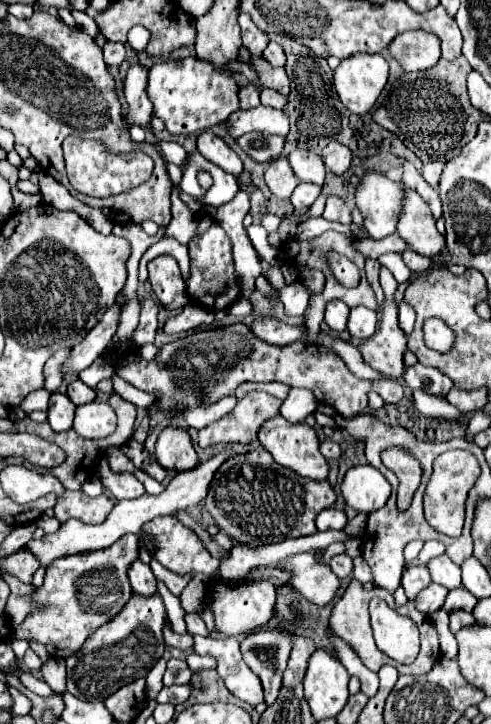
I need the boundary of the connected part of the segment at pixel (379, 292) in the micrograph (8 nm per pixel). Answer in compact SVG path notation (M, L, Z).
M367 259L367 265L365 265L365 271L367 271L367 281L371 283L371 289L375 291L375 299L379 303L379 307L383 305L383 289L379 285L379 263L373 261L373 259Z

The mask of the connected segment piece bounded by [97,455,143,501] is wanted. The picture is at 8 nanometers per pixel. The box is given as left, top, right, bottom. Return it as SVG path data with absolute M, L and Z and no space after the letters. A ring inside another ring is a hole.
M103 455L97 461L97 471L101 475L101 483L105 489L111 491L111 495L121 501L121 499L137 499L141 495L143 483L137 481L133 473L113 473L107 465L107 457Z

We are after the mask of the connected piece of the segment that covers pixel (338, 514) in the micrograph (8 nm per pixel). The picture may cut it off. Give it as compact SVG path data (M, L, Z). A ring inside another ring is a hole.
M331 507L331 509L325 509L317 515L317 529L319 531L329 531L329 529L343 529L347 525L347 517L343 511Z

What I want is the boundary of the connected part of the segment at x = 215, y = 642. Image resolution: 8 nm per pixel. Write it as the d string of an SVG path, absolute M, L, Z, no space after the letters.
M195 637L193 651L203 655L213 655L217 659L217 671L225 681L227 689L245 703L257 705L263 701L263 687L259 677L247 667L241 657L239 641L229 639L211 639L211 637Z

